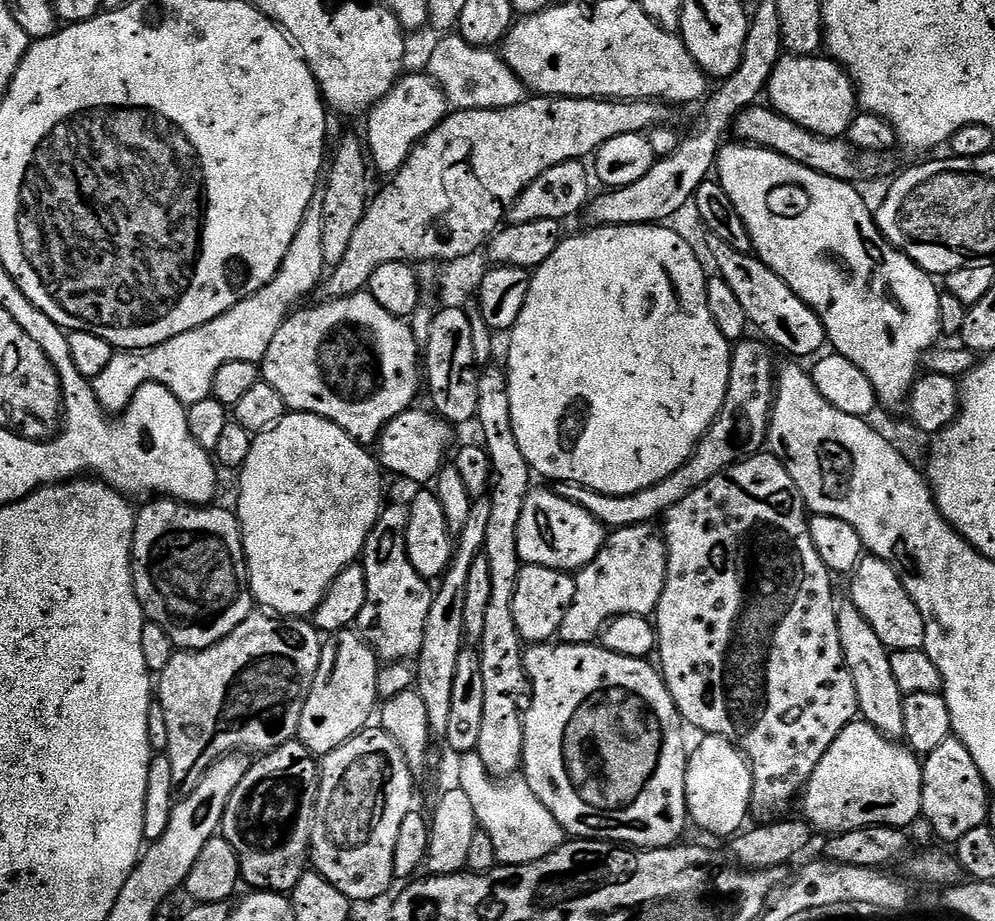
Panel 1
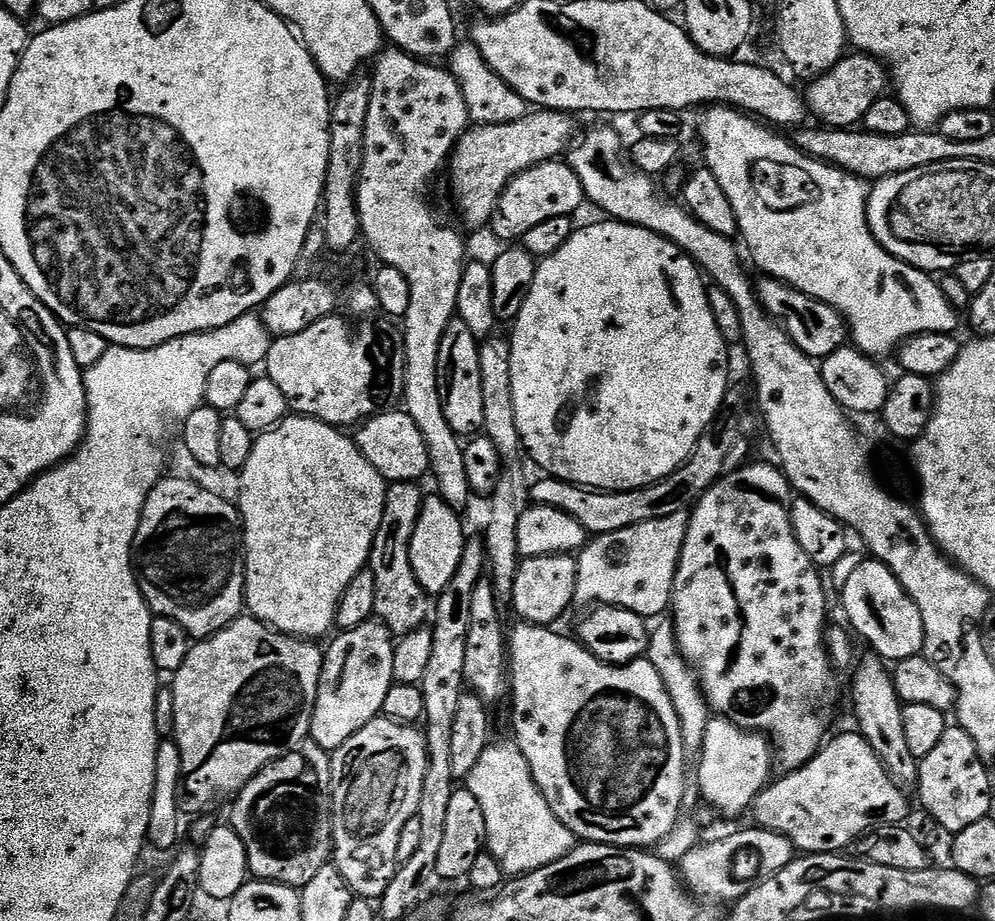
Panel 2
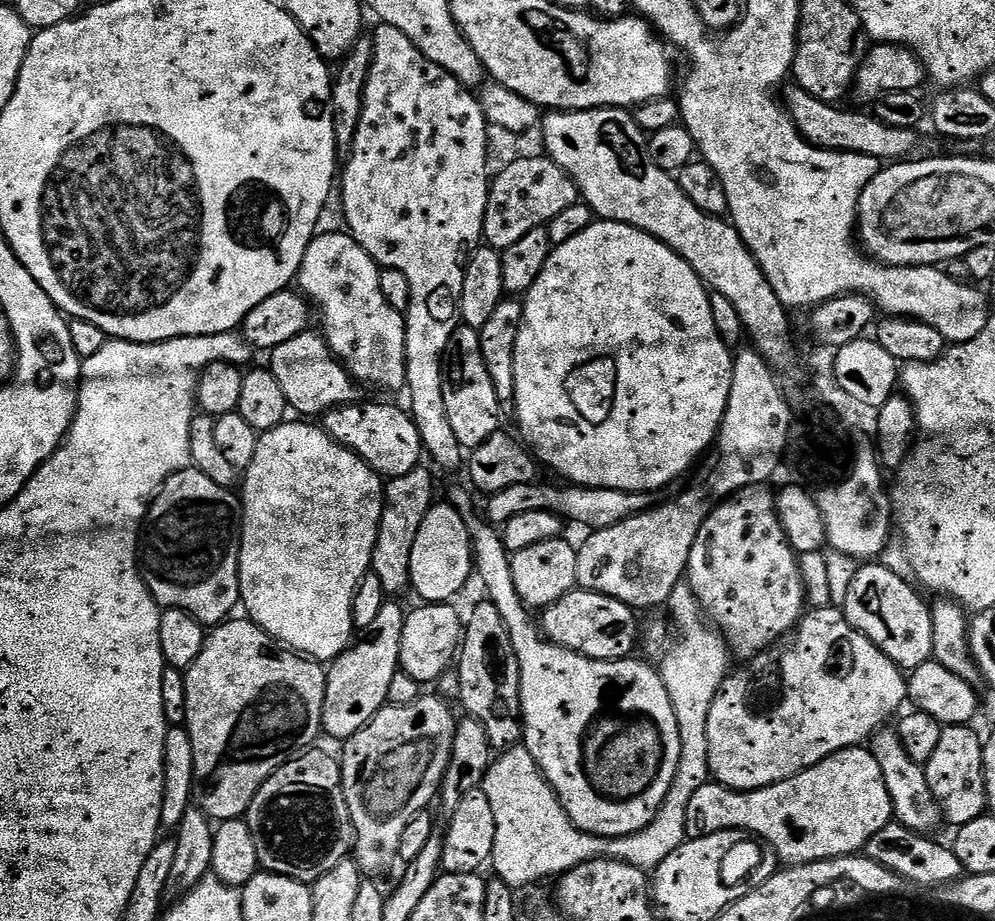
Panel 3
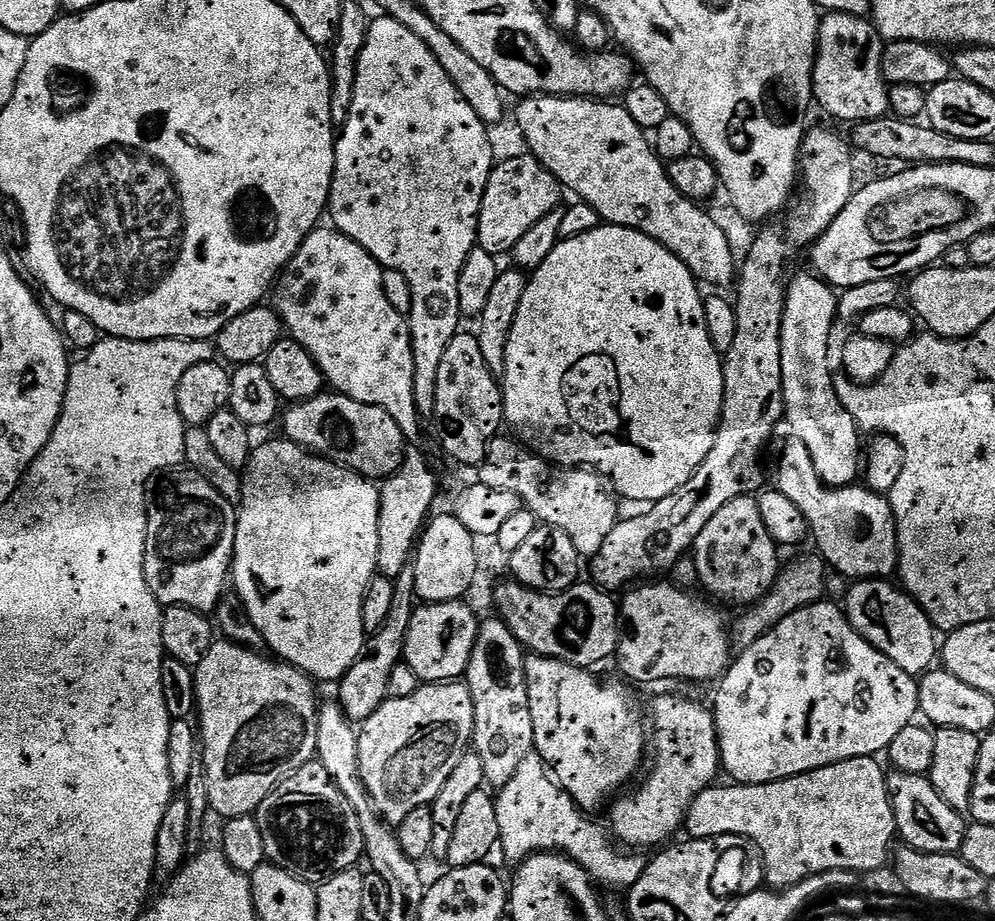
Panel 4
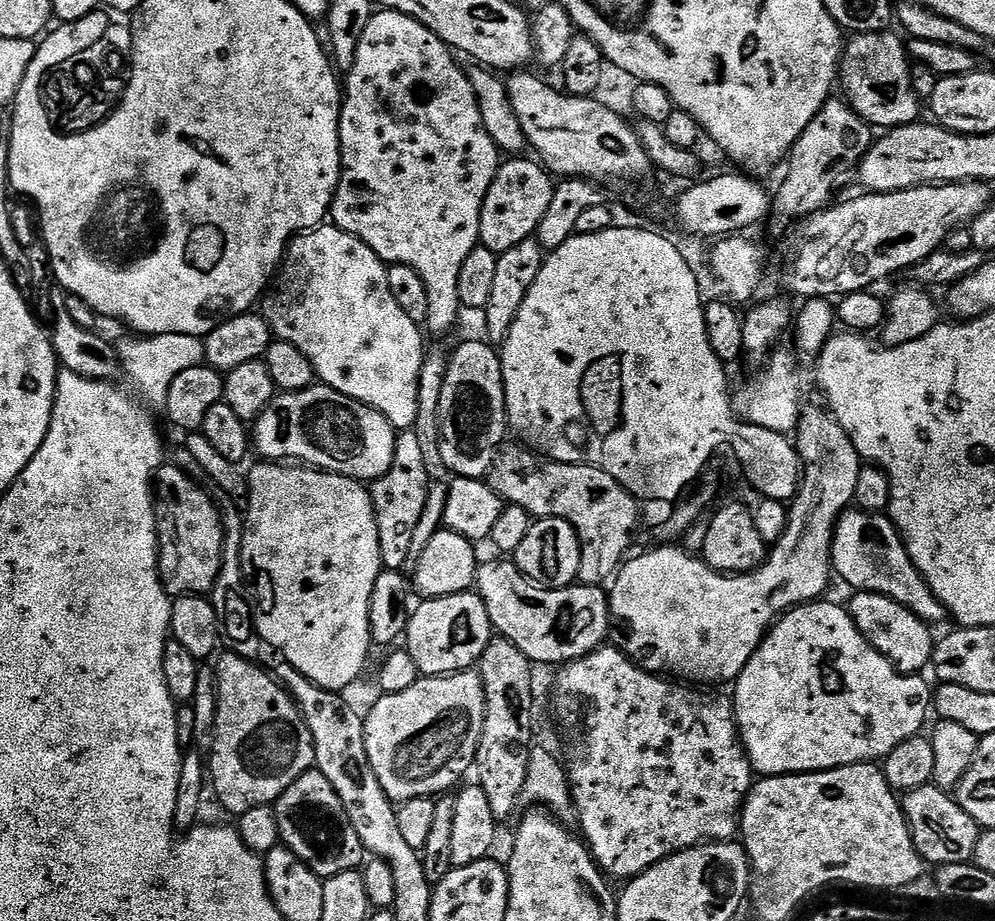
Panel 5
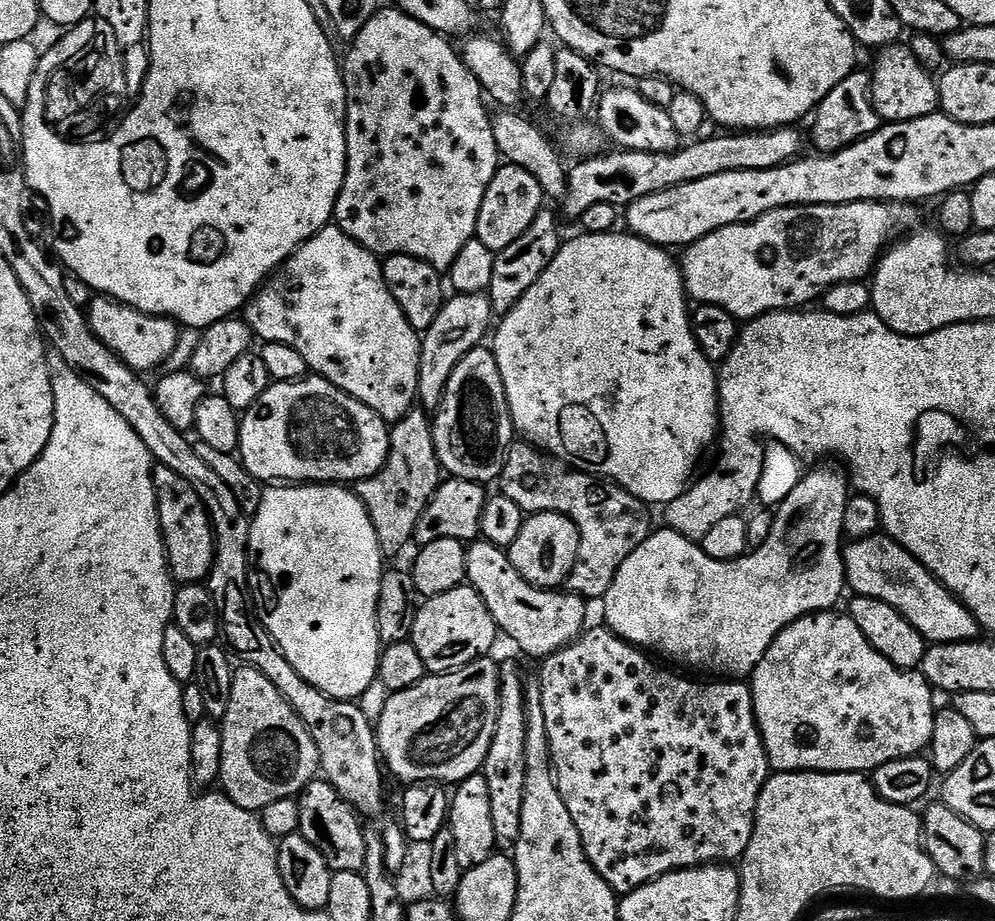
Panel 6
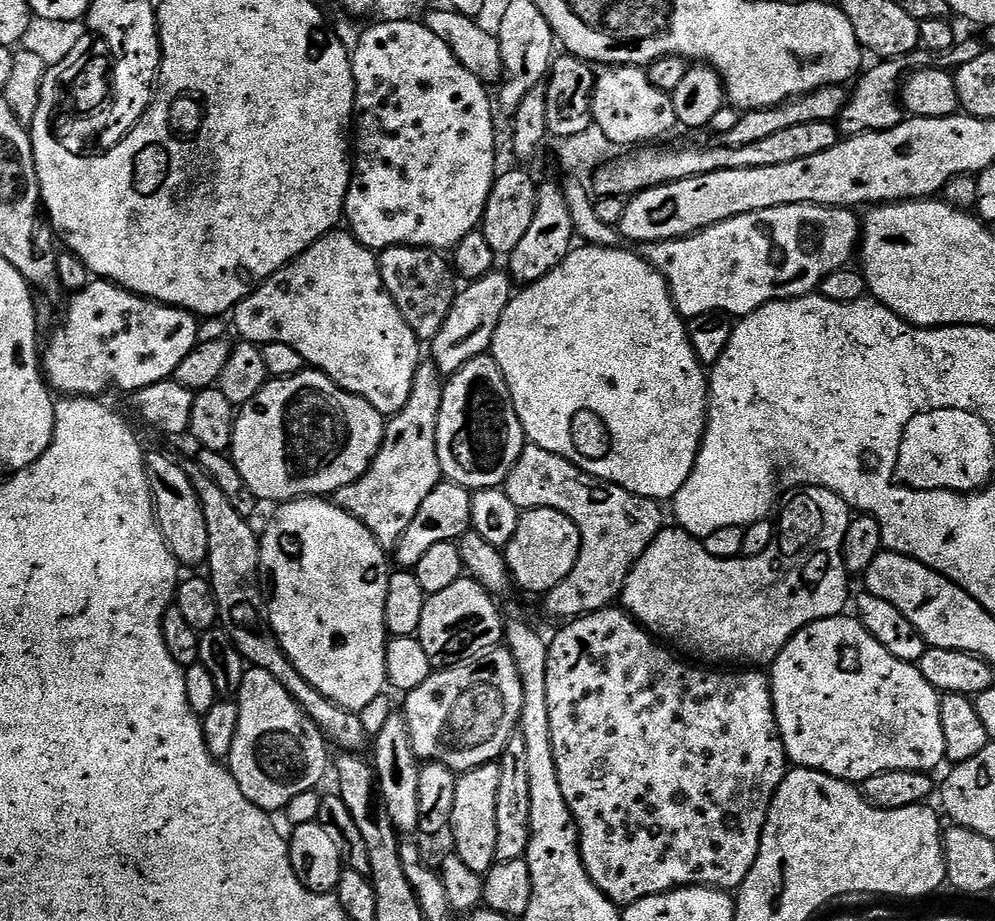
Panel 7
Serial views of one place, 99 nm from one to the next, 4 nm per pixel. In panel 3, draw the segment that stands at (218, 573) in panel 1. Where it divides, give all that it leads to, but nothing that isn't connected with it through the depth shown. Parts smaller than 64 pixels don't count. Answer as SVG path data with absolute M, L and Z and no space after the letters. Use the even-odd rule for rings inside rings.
M186 467L180 472L174 472L167 476L161 484L159 492L156 493L148 510L148 515L142 525L142 535L138 540L138 567L140 575L144 577L144 584L148 587L148 593L156 599L161 609L177 608L186 614L190 614L202 625L215 626L224 623L233 615L232 612L241 603L240 598L240 530L238 527L238 500L232 497L229 489L218 486L206 474L202 474L194 467Z

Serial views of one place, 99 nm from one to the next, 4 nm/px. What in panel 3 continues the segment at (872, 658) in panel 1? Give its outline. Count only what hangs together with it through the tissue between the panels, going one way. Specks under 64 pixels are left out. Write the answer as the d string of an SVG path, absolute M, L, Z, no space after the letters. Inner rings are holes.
M884 726L874 733L870 741L870 750L874 754L874 762L878 762L878 767L882 770L882 778L890 794L895 823L906 826L912 832L935 833L935 828L942 824L942 817L936 799L930 794L924 769L914 762L914 758L910 758L910 754L906 754L906 746L902 746L899 731L892 729L891 732L890 729L891 727Z

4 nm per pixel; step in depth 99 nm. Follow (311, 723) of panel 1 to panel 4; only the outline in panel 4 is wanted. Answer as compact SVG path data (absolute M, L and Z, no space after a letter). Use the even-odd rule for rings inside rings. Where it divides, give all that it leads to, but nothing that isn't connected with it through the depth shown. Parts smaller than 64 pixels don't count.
M412 567L404 568L402 574L398 574L394 578L394 583L396 585L394 606L390 610L390 618L386 618L380 631L371 637L370 648L373 648L373 652L369 651L367 654L361 655L360 659L354 662L354 666L350 666L348 673L338 682L338 688L340 688L338 702L348 715L348 719L353 722L368 720L370 714L374 714L374 710L378 710L378 706L384 703L388 694L386 682L390 678L390 670L402 660L404 635L410 626L410 618L414 611L412 600L417 599Z

